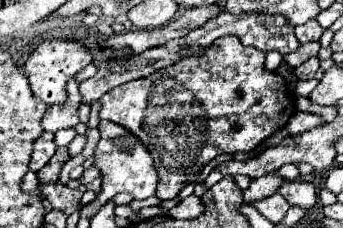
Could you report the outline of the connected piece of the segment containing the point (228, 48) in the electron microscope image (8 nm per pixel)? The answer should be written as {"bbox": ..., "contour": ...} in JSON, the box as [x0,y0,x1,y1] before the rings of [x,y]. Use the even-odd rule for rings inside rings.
{"bbox":[100,36,294,200],"contour":[[[222,36],[200,58],[182,58],[172,66],[156,70],[146,78],[138,78],[116,86],[100,98],[100,118],[112,120],[134,132],[154,158],[154,168],[160,176],[156,196],[172,200],[188,182],[200,182],[204,166],[220,154],[236,154],[254,150],[270,134],[284,128],[294,114],[294,98],[288,98],[286,82],[276,72],[266,72],[264,52],[244,46],[234,36]]]}

